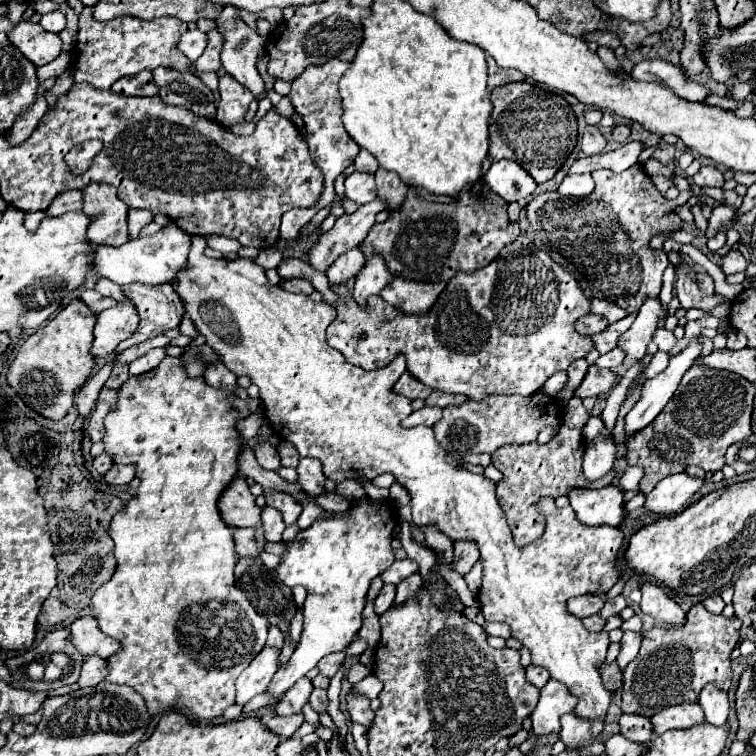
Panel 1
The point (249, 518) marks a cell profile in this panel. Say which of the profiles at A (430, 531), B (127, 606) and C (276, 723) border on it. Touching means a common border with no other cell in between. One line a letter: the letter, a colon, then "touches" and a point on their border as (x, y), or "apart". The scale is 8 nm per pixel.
A: apart
B: touches (219, 498)
C: apart

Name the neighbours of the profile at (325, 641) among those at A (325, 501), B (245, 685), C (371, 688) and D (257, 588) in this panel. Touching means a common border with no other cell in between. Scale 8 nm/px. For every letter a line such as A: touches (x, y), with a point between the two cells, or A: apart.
A: touches (343, 510)
B: touches (271, 678)
C: apart
D: touches (281, 580)

